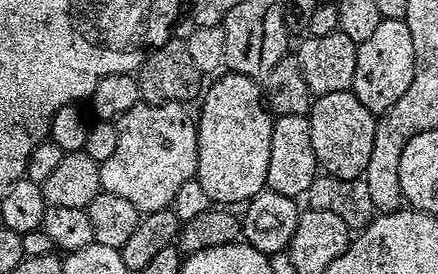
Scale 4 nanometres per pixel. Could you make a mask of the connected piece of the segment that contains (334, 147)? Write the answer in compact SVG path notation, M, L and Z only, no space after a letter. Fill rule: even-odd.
M338 91L318 96L311 104L309 118L313 153L320 168L338 179L358 179L363 176L369 165L369 156L373 154L376 116L369 109L365 109L361 101L357 101L355 92Z

